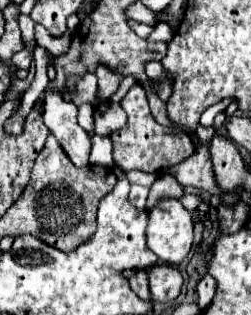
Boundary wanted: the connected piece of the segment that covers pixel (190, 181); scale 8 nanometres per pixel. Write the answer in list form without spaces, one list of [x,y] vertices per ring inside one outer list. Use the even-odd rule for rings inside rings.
[[[198,125],[200,147],[198,147],[196,155],[184,159],[182,163],[178,163],[170,169],[164,169],[164,173],[170,171],[182,187],[190,185],[208,195],[220,195],[220,189],[216,187],[216,181],[214,181],[214,169],[212,169],[212,159],[210,159],[210,139],[212,137],[214,137],[212,127],[204,129],[202,125]]]

